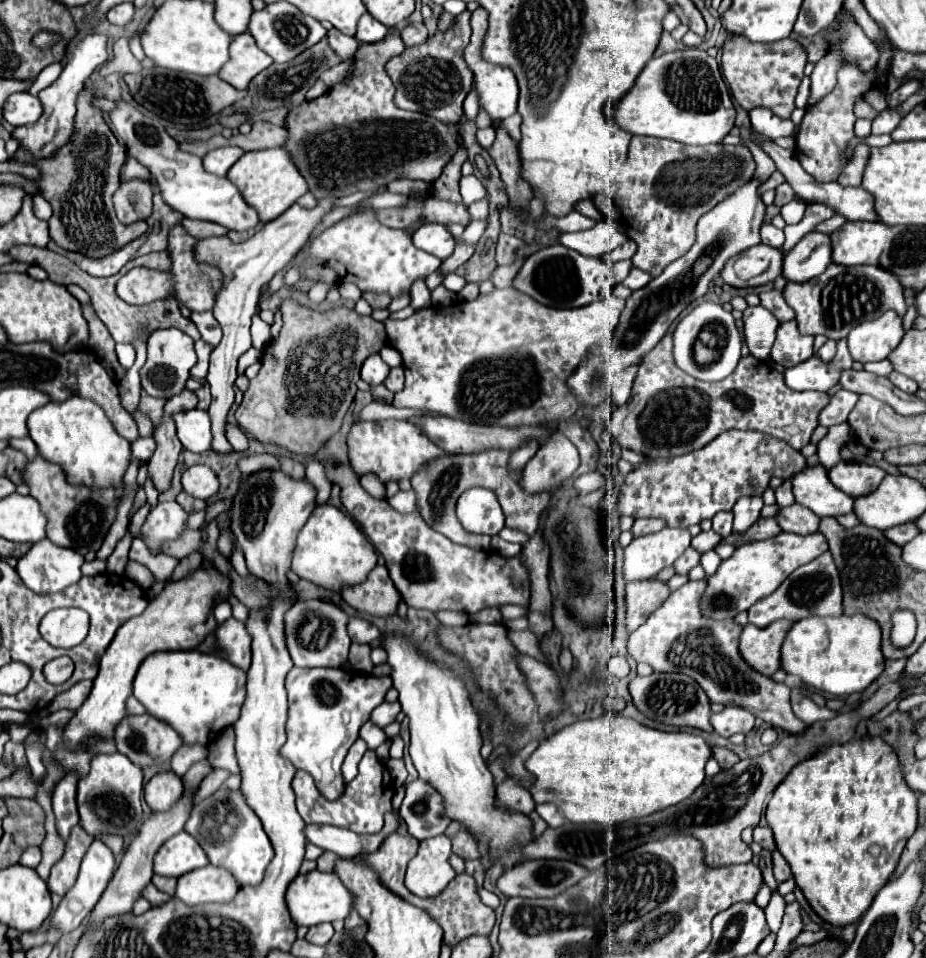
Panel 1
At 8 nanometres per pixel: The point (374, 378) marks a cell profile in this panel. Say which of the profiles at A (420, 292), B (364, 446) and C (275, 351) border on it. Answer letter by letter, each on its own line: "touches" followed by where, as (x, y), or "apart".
A: apart
B: apart
C: touches (364, 361)

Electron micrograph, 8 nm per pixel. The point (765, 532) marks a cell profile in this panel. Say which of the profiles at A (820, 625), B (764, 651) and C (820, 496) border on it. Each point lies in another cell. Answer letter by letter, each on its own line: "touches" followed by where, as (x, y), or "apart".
A: apart
B: apart
C: apart

